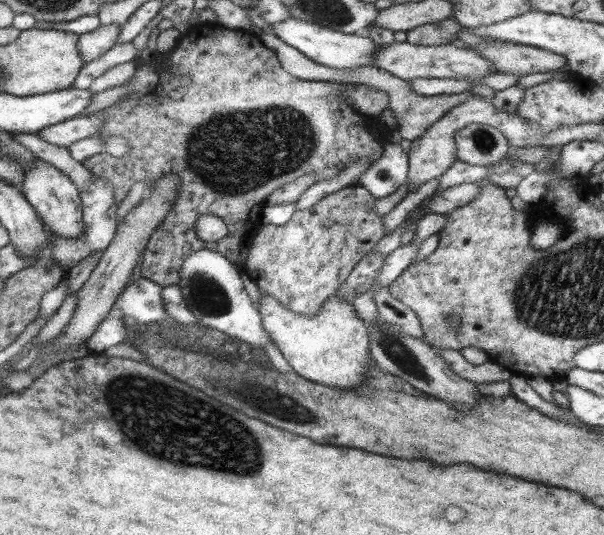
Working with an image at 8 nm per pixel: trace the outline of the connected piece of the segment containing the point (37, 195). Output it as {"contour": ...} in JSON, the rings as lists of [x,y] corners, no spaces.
{"contour":[[[35,160],[23,172],[23,183],[20,192],[26,202],[32,207],[39,220],[51,230],[55,236],[63,239],[77,239],[81,237],[84,223],[82,220],[82,209],[78,189],[75,184],[50,163],[43,160]]]}

